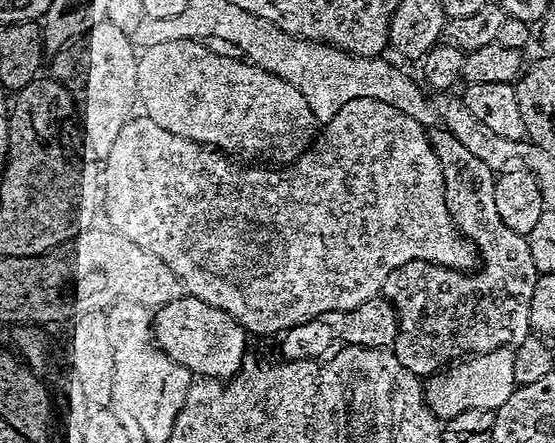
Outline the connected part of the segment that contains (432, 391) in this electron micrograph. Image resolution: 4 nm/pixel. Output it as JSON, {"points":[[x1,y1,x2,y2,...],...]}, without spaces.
{"points":[[497,349,491,353,480,353,471,356,469,359,463,359,447,368,445,371,439,371,425,382,424,392,428,407,439,419,449,419,473,409,497,409,502,406,515,391,514,383,514,349]]}

